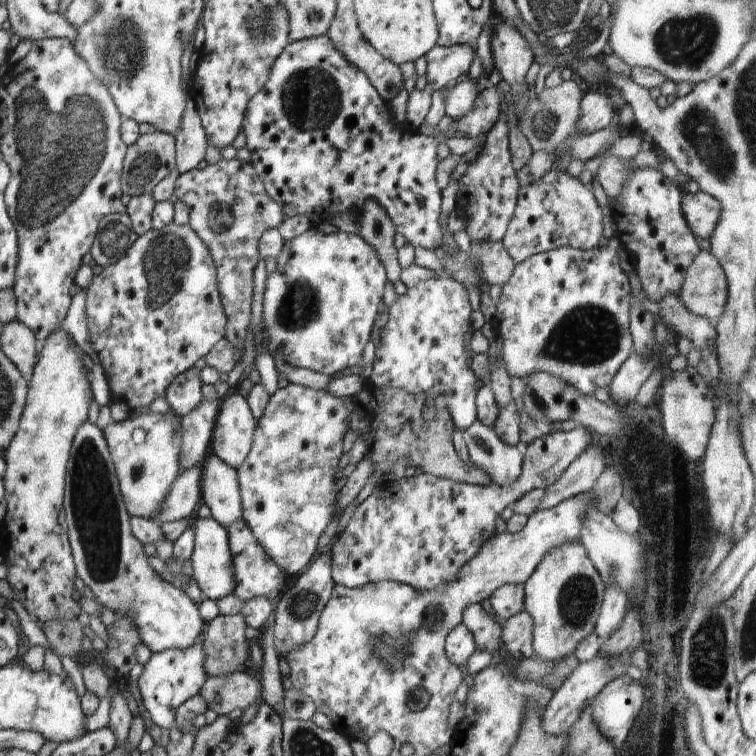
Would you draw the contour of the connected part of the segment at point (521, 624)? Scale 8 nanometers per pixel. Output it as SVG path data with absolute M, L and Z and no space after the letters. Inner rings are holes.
M526 609L507 618L501 628L504 646L514 659L530 658L535 654L533 649L533 618Z

